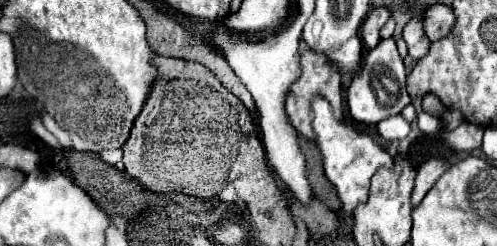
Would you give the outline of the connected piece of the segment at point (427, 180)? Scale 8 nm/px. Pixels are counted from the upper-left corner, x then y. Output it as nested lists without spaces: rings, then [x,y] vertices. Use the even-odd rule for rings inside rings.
[[[432,158],[424,164],[418,166],[416,170],[416,180],[414,180],[414,190],[412,190],[412,206],[418,206],[422,202],[422,198],[426,196],[426,192],[434,186],[434,182],[448,170],[448,162],[440,160],[440,158]]]

